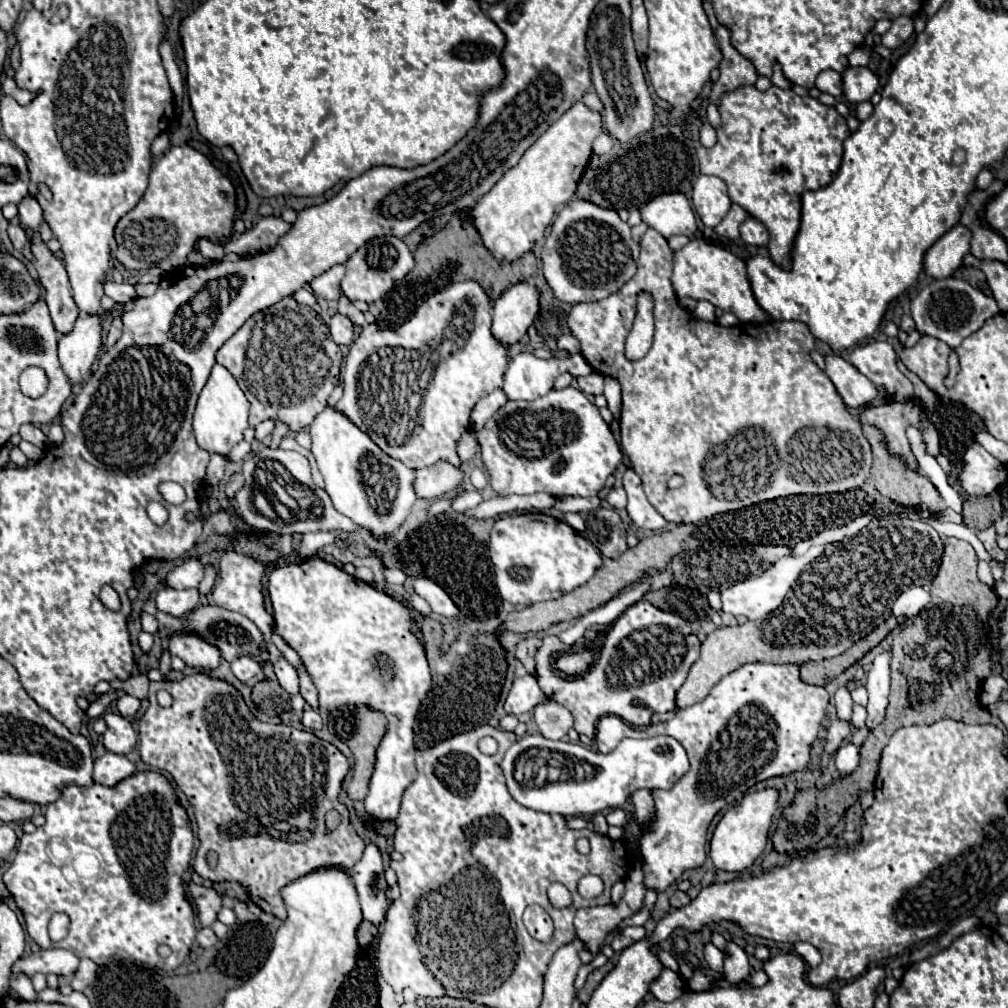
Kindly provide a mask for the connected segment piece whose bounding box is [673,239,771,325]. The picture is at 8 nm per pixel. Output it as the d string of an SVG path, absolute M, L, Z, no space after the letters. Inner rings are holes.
M691 239L683 249L679 249L675 253L673 287L675 287L677 297L691 297L695 301L705 299L711 305L733 313L741 323L763 325L771 319L759 307L759 303L751 291L745 263L739 257L735 257L731 251L717 247L717 245L711 245L703 239Z

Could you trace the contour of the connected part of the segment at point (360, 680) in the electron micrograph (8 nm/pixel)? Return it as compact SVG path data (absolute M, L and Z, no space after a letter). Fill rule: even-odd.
M311 557L311 559L305 559L301 563L291 563L291 565L283 565L283 567L275 567L273 573L269 575L269 585L267 585L267 591L269 591L269 597L271 597L271 605L273 605L273 631L291 647L297 651L297 655L301 657L307 673L311 675L313 679L313 685L317 687L317 693L319 693L319 707L325 707L325 709L337 709L341 705L367 705L375 711L383 711L389 719L389 727L387 727L387 733L377 749L377 763L375 763L375 771L373 771L373 777L371 777L371 783L369 783L369 793L365 797L365 811L367 811L367 819L369 823L381 823L381 821L395 821L397 819L397 813L399 813L399 805L401 805L401 795L405 791L405 787L417 777L417 769L415 769L415 743L413 743L413 717L417 717L417 709L421 705L421 701L425 699L427 691L431 689L431 671L429 671L429 663L427 663L427 657L425 657L425 651L423 647L419 645L415 633L413 633L413 627L411 627L411 617L409 617L409 611L395 599L391 599L389 595L385 595L383 591L377 591L373 589L371 585L363 583L361 579L345 573L343 569L335 567L333 563L327 563L319 557Z

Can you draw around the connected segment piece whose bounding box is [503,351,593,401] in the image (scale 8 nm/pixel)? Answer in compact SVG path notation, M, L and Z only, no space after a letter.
M521 351L511 359L505 371L503 389L509 399L533 401L549 393L555 379L565 371L578 377L589 375L593 369L580 353L567 359L539 359L531 351Z

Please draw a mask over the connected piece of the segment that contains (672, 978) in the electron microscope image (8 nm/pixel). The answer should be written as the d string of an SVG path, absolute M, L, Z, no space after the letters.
M663 967L659 977L651 981L649 989L661 1001L675 1001L687 989L687 983L679 973L671 971L669 967Z

